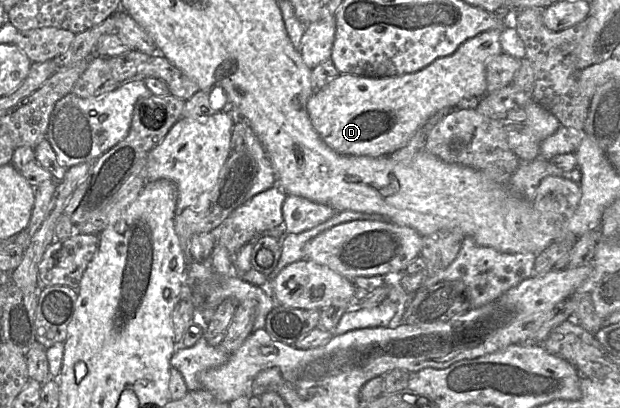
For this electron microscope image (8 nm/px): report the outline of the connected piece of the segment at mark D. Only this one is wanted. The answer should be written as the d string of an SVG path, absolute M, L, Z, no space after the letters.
M494 28L482 31L461 43L453 53L438 57L414 72L395 76L338 74L324 87L316 90L307 102L307 112L314 129L337 153L372 157L389 155L404 146L438 111L448 107L456 108L463 100L481 98L486 94L486 64L491 57L503 52L499 40L501 30Z

